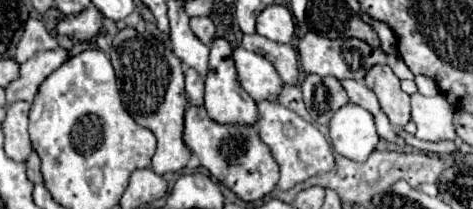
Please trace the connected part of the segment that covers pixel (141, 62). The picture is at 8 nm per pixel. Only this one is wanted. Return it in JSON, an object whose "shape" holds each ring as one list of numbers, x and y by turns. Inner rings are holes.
{"shape":[[133,27,117,31,111,41,109,55,117,75,123,107,139,125,151,129,157,137,153,171,165,175,183,169,191,157,191,151,183,143,183,111,187,107,187,97,183,89,181,59,173,55,171,47,167,47,163,39,155,39,149,31,137,31]]}

